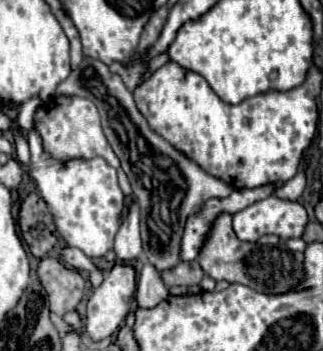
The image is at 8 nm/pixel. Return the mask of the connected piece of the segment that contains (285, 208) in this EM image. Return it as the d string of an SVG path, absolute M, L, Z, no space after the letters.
M269 195L233 215L233 229L241 241L257 241L263 235L277 235L281 241L297 239L307 225L307 211L299 201Z

